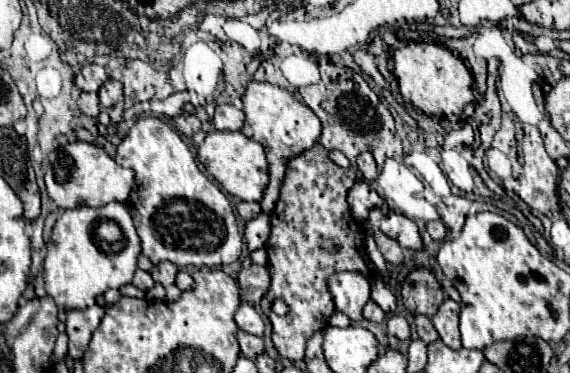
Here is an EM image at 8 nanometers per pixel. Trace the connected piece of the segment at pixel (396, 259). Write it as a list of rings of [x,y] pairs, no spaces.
[[[374,231],[372,237],[374,237],[374,241],[376,241],[376,245],[378,245],[380,253],[382,253],[382,257],[384,257],[388,263],[392,263],[392,265],[400,265],[400,263],[404,261],[402,249],[400,249],[400,245],[398,245],[394,239],[386,237],[382,231]]]

